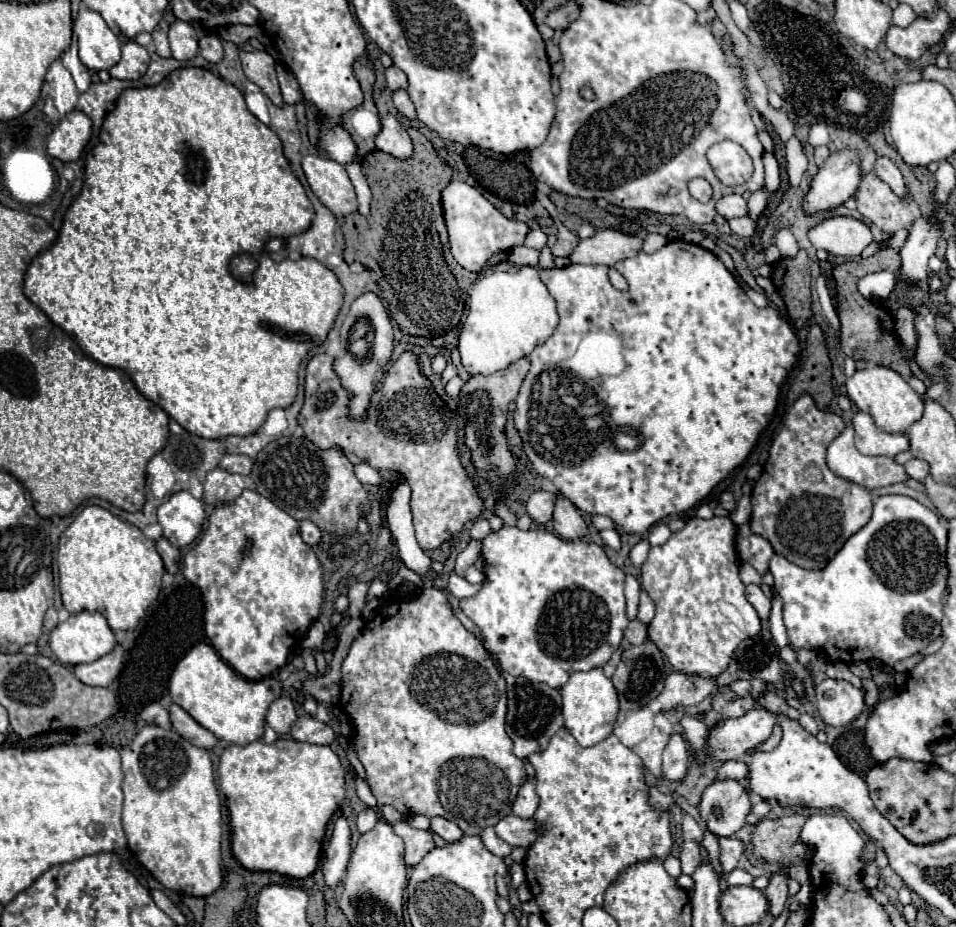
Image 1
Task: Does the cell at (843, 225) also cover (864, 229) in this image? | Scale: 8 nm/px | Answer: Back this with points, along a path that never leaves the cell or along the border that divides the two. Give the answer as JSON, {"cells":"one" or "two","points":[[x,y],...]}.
{"cells":"one","points":[[854,225]]}

